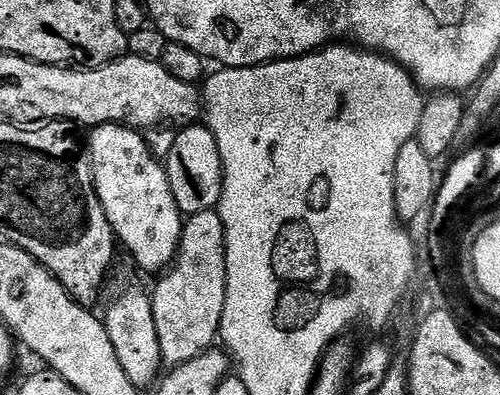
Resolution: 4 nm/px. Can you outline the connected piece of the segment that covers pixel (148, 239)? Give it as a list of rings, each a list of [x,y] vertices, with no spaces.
[[[99,124],[90,132],[93,133],[89,136],[89,144],[87,140],[87,151],[93,170],[93,185],[118,245],[124,251],[126,248],[145,272],[160,273],[168,269],[177,259],[183,217],[175,202],[175,194],[171,194],[171,182],[164,163],[155,159],[144,135],[136,128]]]

